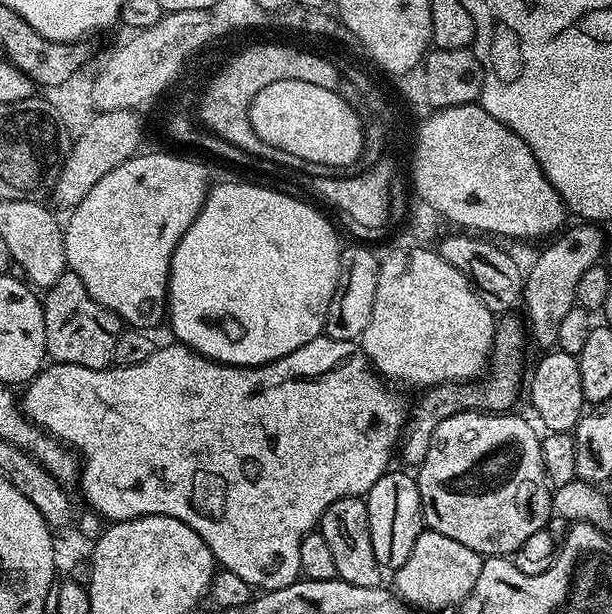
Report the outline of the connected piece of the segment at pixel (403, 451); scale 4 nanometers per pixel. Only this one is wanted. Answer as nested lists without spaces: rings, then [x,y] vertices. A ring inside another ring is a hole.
[[[504,315],[497,320],[492,355],[486,370],[487,375],[466,381],[447,381],[445,385],[434,385],[423,390],[424,393],[411,406],[408,420],[404,426],[402,440],[398,446],[398,457],[408,467],[418,467],[426,459],[430,439],[438,431],[442,419],[450,419],[459,413],[507,413],[513,408],[516,396],[520,393],[520,376],[524,373],[524,341],[526,345],[526,325],[519,316]]]

